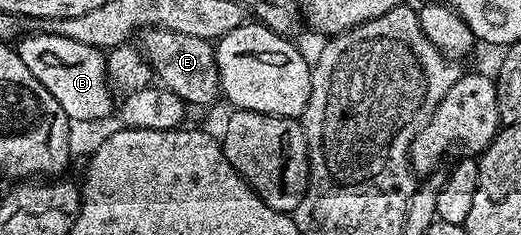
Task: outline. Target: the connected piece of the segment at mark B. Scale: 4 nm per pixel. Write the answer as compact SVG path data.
M24 35L18 40L17 50L21 61L25 61L29 73L57 97L57 105L65 109L68 119L79 123L95 123L98 119L112 118L113 103L111 107L112 84L107 78L107 57L100 48L81 45L81 41L69 41L69 37L60 35Z

